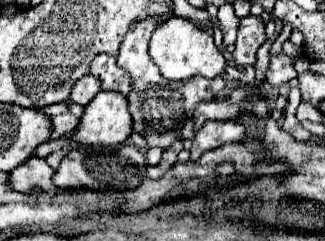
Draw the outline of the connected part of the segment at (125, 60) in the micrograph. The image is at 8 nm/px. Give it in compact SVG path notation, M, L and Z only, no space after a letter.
M148 16L146 20L138 22L136 30L128 32L122 40L120 52L118 52L118 66L124 68L132 82L130 82L130 92L128 92L128 110L132 114L132 130L140 136L146 138L148 148L168 148L172 146L176 140L182 140L182 128L186 124L186 120L192 116L194 108L198 102L202 100L214 100L226 86L222 76L216 78L190 78L190 80L180 80L180 82L172 82L166 80L158 66L152 62L150 54L148 54L148 44L150 44L150 36L152 32L162 24L164 20L160 16Z

